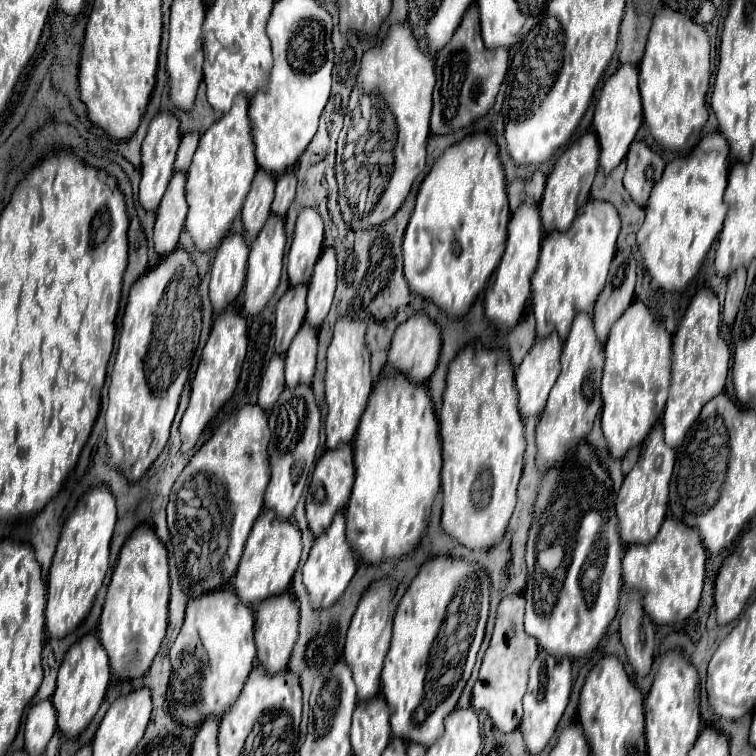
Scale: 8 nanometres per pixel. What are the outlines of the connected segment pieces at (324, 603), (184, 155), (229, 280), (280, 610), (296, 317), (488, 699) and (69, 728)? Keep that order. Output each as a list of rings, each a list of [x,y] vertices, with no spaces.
[[[339,510],[333,516],[331,526],[321,536],[315,538],[309,558],[303,566],[303,584],[311,596],[311,604],[315,608],[329,608],[331,604],[335,604],[345,592],[349,580],[353,578],[355,568],[357,568],[357,558],[345,538],[345,516],[343,516],[343,510]]]
[[[187,132],[181,138],[181,144],[179,144],[179,150],[177,150],[177,158],[175,158],[175,170],[187,172],[187,166],[191,164],[191,158],[195,154],[197,142],[199,142],[199,132]]]
[[[229,232],[221,240],[211,266],[211,282],[209,282],[209,298],[215,314],[223,312],[239,296],[245,280],[247,254],[249,250],[241,234]]]
[[[291,592],[279,594],[275,598],[267,598],[257,606],[257,610],[255,610],[257,660],[269,674],[277,674],[287,668],[291,648],[297,640],[297,624],[299,624],[299,604]]]
[[[291,286],[275,306],[275,352],[285,354],[305,318],[307,286]]]
[[[511,594],[501,600],[497,608],[495,630],[485,652],[477,682],[473,686],[473,708],[477,712],[485,712],[493,726],[501,732],[513,732],[521,722],[521,700],[527,690],[527,670],[537,658],[537,640],[525,634],[523,630],[523,612],[525,612],[525,598],[521,594]]]
[[[85,634],[79,642],[75,642],[57,672],[57,688],[53,694],[53,706],[57,710],[57,728],[67,736],[67,738],[77,738],[87,724],[93,720],[93,716],[99,710],[99,704],[105,696],[107,684],[109,684],[109,660],[107,652],[103,650],[103,644],[99,642],[97,634]]]

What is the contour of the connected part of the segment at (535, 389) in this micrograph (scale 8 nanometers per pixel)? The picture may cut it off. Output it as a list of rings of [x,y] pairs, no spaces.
[[[557,334],[539,338],[515,370],[519,412],[523,418],[543,412],[549,390],[553,388],[561,370],[561,346],[563,344]]]

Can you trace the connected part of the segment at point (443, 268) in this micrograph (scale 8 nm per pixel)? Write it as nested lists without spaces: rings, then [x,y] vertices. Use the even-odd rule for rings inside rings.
[[[481,132],[449,146],[435,160],[429,174],[425,176],[415,200],[415,210],[405,230],[403,260],[405,278],[409,282],[411,292],[433,300],[441,310],[445,310],[451,316],[463,316],[473,304],[475,296],[483,290],[491,272],[499,264],[499,258],[503,256],[507,240],[507,222],[507,182],[495,140],[489,134]]]

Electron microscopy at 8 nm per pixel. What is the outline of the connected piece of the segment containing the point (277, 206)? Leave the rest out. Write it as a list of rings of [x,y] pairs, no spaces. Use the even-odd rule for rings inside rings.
[[[287,170],[283,176],[277,178],[277,188],[275,188],[275,200],[273,200],[273,206],[271,210],[279,216],[283,216],[289,208],[289,204],[293,202],[293,196],[295,196],[295,172],[293,170]]]

